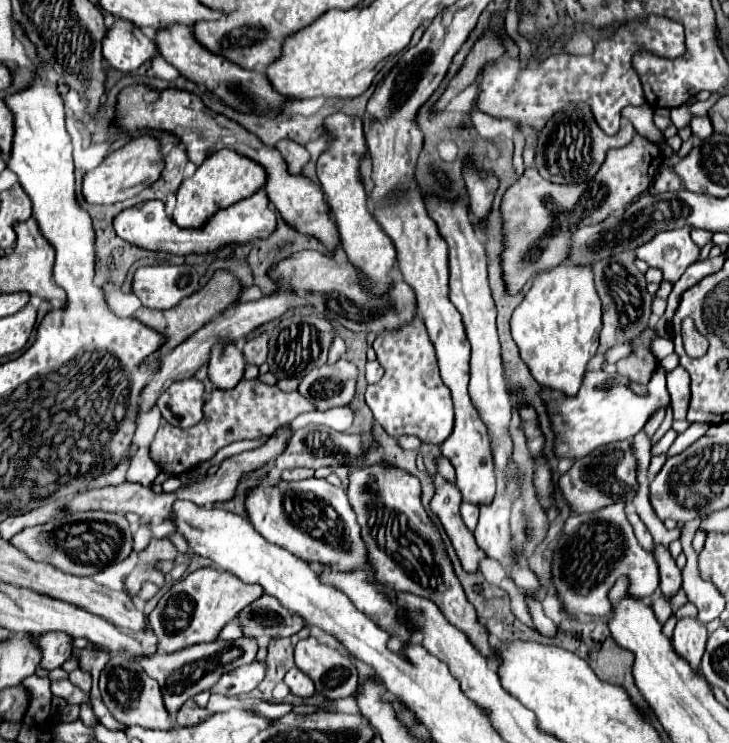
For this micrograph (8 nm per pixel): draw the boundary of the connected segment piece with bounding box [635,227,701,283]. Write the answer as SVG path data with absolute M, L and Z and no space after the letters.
M691 227L675 231L661 231L647 245L637 247L637 259L647 261L651 267L659 267L665 279L675 283L685 269L698 261L701 248L691 241Z

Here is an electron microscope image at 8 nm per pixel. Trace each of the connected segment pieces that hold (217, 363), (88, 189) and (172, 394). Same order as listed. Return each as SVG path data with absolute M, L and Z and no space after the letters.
M215 345L209 361L209 379L215 389L233 389L245 373L243 353L235 345Z
M139 135L121 149L111 151L97 169L85 175L83 179L85 201L91 205L111 205L131 199L139 195L145 187L153 185L161 177L163 167L165 167L165 157L161 153L161 143L153 135Z
M195 377L173 383L159 399L163 419L175 427L193 427L203 419L203 383Z

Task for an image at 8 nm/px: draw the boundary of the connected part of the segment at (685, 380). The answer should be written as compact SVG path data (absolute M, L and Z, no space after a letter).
M679 365L667 373L667 391L670 395L674 420L683 420L687 415L691 397L690 376Z

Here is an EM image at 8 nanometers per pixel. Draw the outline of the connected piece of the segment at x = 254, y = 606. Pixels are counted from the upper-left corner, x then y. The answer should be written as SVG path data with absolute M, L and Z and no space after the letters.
M263 595L251 603L251 609L245 609L239 615L239 623L247 637L291 637L305 627L305 619L301 615L287 611L271 595Z

